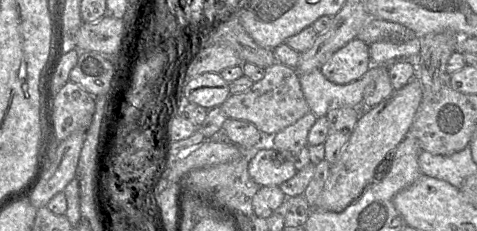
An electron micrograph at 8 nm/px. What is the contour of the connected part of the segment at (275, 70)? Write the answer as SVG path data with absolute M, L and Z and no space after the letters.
M276 62L265 68L264 77L250 89L231 94L219 107L227 118L253 123L269 141L274 134L292 125L310 111L299 77L296 69Z

